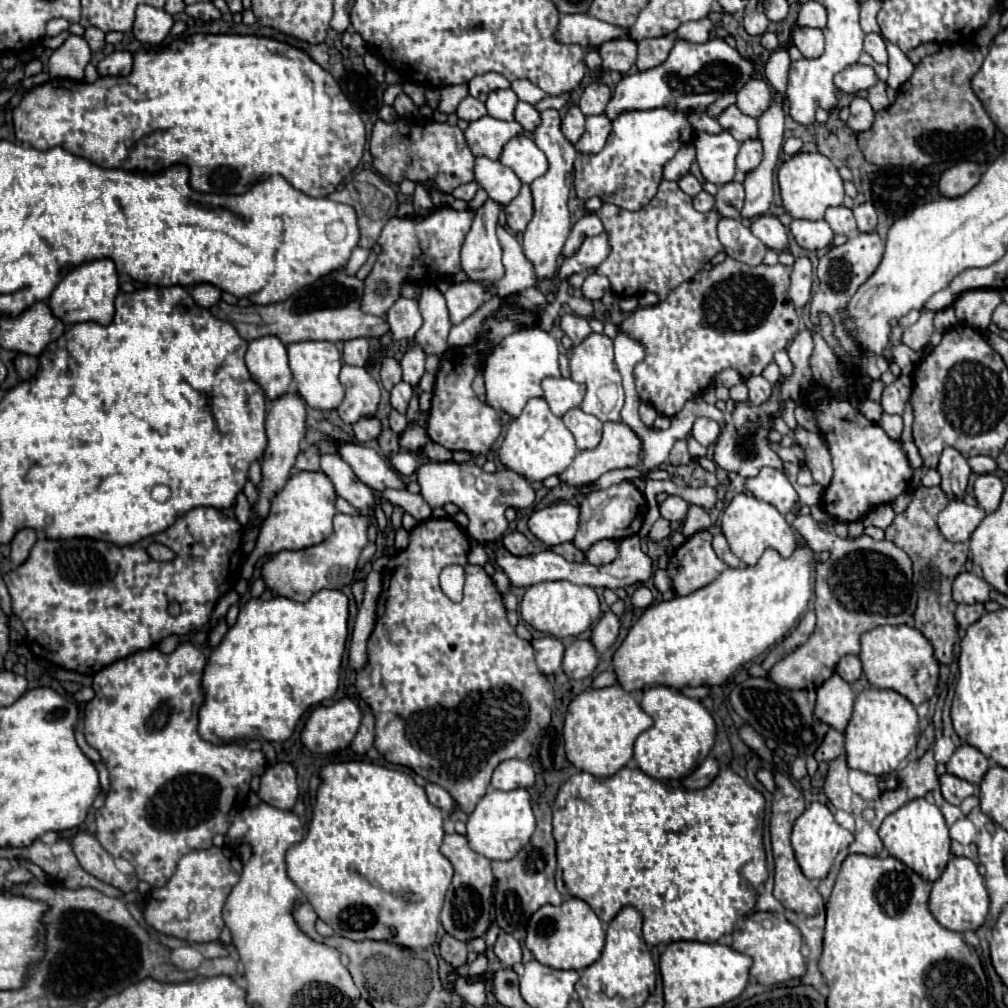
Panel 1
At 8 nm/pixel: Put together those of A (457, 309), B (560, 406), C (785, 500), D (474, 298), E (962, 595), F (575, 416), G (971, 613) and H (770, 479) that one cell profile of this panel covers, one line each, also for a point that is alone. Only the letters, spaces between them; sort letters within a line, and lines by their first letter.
A D
B
C H
E
F
G

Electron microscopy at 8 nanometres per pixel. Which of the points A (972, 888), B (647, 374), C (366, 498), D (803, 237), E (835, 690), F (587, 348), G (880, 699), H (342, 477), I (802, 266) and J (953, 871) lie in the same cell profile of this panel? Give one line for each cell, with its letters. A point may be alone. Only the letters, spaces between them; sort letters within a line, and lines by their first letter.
A J
B
C H
D
E
F
G
I

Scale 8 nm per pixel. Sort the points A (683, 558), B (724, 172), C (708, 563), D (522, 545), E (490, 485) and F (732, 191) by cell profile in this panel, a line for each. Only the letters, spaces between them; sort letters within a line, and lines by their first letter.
A C
B
D
E
F

